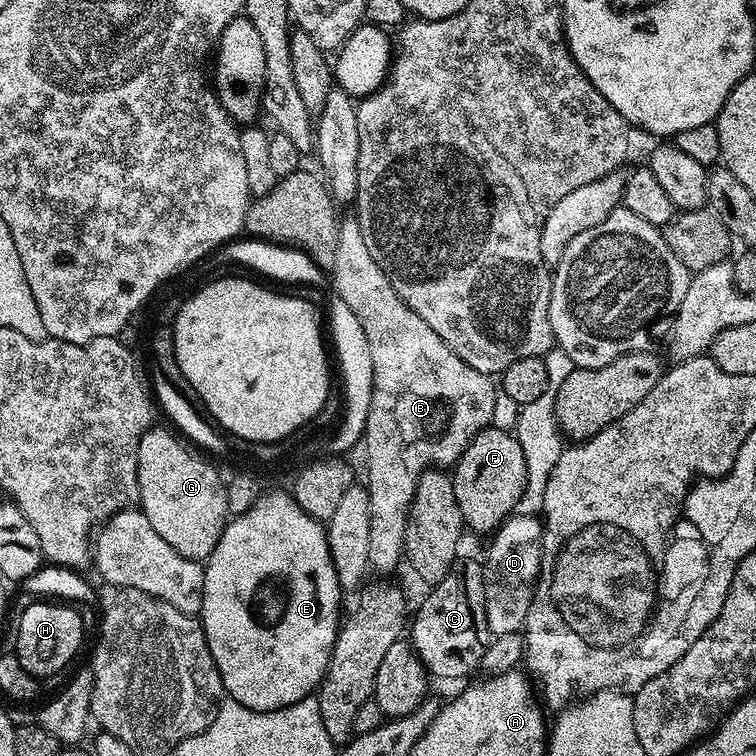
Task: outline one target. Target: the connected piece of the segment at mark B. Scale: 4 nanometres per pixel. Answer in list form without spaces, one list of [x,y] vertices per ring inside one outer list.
[[[354,218],[340,220],[338,250],[334,254],[334,266],[330,270],[330,284],[331,280],[333,286],[336,287],[337,293],[335,295],[339,299],[344,300],[346,305],[350,306],[355,317],[362,324],[362,329],[366,332],[366,342],[370,344],[371,361],[373,363],[373,397],[370,399],[369,417],[366,418],[363,434],[363,440],[366,442],[366,464],[368,466],[366,487],[368,497],[370,498],[370,558],[368,563],[373,573],[392,572],[399,564],[402,564],[408,511],[412,505],[412,499],[416,493],[420,476],[426,470],[444,470],[449,466],[455,465],[456,459],[464,453],[466,446],[470,446],[473,438],[483,428],[489,427],[493,423],[492,415],[496,412],[498,388],[489,373],[474,370],[474,366],[462,362],[462,358],[458,358],[458,354],[454,354],[454,350],[450,350],[450,346],[446,346],[446,342],[442,342],[442,338],[438,338],[438,334],[434,334],[434,330],[430,330],[430,326],[426,326],[426,322],[422,322],[422,318],[418,318],[418,314],[414,314],[414,310],[410,310],[410,306],[406,306],[406,302],[402,302],[402,298],[398,298],[394,286],[386,278],[386,274],[382,274],[382,270],[376,265],[374,258],[370,258],[370,250],[366,250],[366,242],[362,242],[362,230]]]

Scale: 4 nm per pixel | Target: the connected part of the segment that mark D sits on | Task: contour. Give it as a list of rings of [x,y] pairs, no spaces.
[[[514,514],[505,520],[491,537],[493,540],[488,548],[488,561],[485,559],[482,567],[484,569],[484,593],[486,594],[486,626],[493,637],[514,634],[523,629],[530,610],[532,591],[536,588],[536,579],[540,576],[543,537],[544,525],[539,515],[522,516],[519,514]]]

